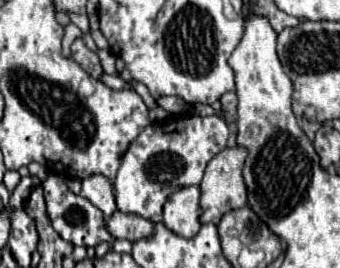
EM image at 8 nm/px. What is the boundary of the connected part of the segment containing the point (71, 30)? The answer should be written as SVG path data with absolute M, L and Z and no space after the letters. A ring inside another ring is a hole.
M68 23L68 25L66 25L66 35L64 35L64 41L62 41L66 57L70 57L70 45L72 45L72 41L74 41L76 37L80 37L80 35L82 35L82 31L80 31L74 23Z

